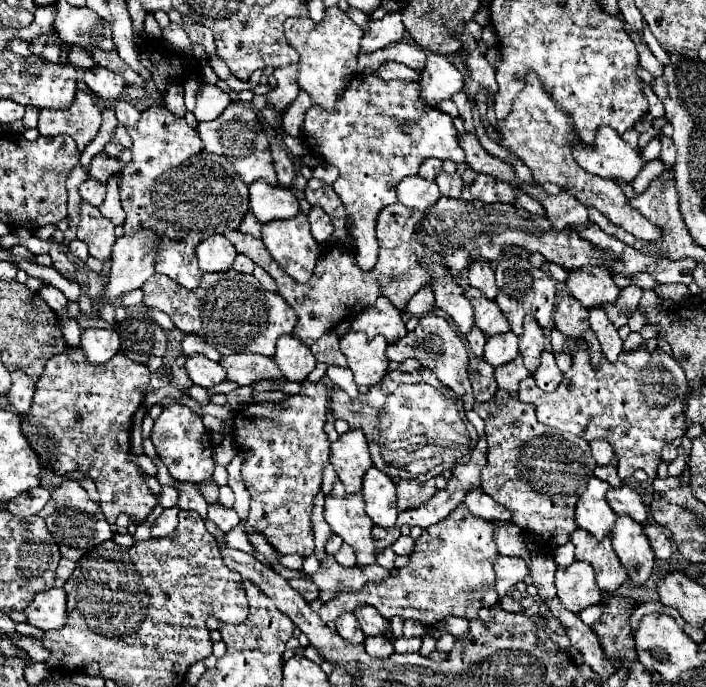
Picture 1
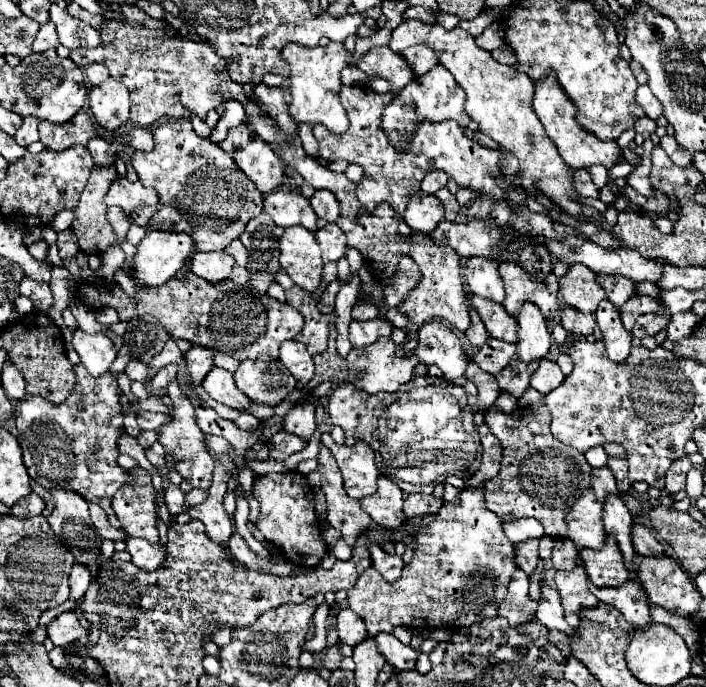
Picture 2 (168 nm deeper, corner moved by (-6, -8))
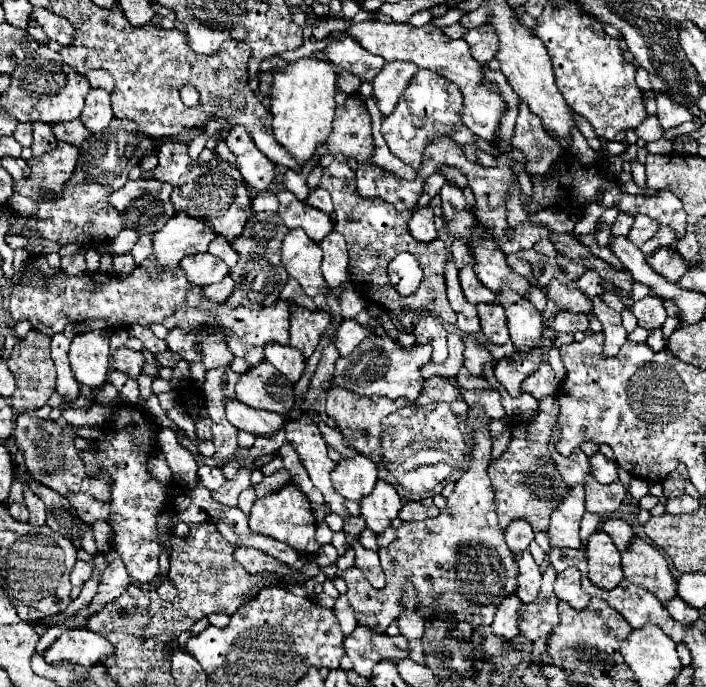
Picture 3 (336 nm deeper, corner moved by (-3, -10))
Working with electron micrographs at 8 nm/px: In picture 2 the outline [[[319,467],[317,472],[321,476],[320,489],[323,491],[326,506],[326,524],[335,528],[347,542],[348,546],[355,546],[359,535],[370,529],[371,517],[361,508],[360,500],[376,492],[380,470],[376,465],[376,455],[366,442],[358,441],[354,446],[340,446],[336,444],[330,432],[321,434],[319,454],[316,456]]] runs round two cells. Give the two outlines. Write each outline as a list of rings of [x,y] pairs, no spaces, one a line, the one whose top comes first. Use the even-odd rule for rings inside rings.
[[[327,431],[321,434],[321,443],[335,457],[343,477],[344,490],[350,498],[360,501],[376,492],[380,470],[371,446],[363,441],[358,441],[354,446],[340,446]]]
[[[323,443],[319,445],[316,459],[319,464],[316,471],[321,476],[320,489],[327,500],[326,524],[335,528],[348,546],[354,547],[359,535],[370,529],[372,519],[361,508],[360,501],[350,498],[345,492],[335,457]]]

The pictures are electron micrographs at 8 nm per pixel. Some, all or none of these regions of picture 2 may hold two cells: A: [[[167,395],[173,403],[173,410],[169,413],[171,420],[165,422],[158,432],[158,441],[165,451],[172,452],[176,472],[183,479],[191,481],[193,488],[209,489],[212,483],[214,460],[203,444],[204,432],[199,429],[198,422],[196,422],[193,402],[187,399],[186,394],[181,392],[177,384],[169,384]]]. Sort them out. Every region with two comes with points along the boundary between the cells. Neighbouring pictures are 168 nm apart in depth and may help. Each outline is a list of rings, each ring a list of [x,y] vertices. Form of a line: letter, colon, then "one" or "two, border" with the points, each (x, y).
A: one

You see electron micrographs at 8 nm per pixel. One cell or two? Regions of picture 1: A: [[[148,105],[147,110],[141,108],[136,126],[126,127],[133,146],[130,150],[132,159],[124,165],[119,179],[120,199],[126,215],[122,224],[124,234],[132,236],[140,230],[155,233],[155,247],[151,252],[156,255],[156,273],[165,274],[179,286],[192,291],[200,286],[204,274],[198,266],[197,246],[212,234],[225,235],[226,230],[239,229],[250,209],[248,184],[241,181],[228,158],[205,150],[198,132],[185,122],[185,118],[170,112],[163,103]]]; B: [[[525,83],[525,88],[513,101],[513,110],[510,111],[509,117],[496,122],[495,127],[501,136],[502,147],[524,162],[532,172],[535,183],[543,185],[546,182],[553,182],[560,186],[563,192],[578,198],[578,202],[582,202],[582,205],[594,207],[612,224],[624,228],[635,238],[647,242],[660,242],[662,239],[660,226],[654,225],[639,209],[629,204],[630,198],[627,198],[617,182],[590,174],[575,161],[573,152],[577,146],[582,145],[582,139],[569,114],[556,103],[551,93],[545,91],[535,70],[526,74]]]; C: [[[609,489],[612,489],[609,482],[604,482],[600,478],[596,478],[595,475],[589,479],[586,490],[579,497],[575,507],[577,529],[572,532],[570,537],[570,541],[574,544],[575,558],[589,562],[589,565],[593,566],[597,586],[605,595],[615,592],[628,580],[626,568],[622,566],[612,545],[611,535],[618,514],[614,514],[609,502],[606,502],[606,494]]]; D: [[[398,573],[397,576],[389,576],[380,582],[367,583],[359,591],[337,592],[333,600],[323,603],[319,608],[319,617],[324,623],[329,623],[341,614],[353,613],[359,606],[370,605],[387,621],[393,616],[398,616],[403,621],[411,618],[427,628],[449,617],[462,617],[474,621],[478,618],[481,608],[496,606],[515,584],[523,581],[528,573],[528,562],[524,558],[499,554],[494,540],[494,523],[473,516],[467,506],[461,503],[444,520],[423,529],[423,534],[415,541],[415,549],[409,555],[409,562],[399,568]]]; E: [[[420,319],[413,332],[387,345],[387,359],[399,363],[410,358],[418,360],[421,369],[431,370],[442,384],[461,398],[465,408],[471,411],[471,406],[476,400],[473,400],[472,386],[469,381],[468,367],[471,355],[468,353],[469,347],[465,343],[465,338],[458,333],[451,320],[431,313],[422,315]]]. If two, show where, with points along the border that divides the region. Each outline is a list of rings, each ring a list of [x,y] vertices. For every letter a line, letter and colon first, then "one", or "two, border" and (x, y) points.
A: one
B: one
C: two, border (577, 527), (588, 531), (599, 541), (606, 536), (610, 537)
D: two, border (499, 554), (494, 560), (493, 569), (495, 589), (500, 598)
E: one

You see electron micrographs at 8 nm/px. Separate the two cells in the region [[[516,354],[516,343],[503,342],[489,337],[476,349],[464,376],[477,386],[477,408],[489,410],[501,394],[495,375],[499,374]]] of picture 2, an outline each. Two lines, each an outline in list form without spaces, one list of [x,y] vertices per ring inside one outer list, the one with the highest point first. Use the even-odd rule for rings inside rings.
[[[489,337],[487,342],[476,349],[472,355],[472,361],[479,366],[483,372],[497,375],[516,354],[516,343],[503,342]]]
[[[470,360],[464,376],[466,376],[466,381],[471,380],[477,386],[477,392],[479,392],[477,394],[477,408],[483,410],[491,409],[502,391],[497,379],[495,379],[495,375],[483,372],[479,366],[475,365],[475,362]]]

